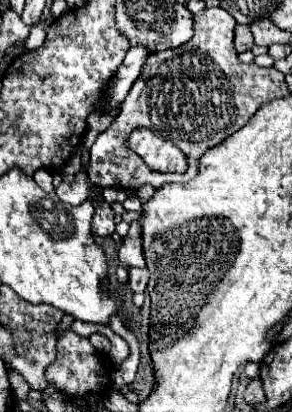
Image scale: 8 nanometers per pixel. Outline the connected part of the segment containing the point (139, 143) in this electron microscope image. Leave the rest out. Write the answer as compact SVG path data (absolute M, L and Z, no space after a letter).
M133 130L127 146L135 150L143 162L157 172L185 172L187 160L177 146L155 136L151 130Z

